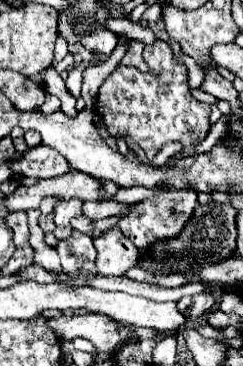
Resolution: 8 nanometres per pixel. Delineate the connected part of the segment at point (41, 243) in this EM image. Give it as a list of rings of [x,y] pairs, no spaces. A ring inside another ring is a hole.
[[[27,210],[27,216],[29,216],[29,230],[31,230],[31,246],[35,250],[35,264],[41,266],[41,268],[45,268],[47,272],[59,274],[61,272],[59,256],[57,256],[55,248],[51,248],[51,246],[45,244],[43,230],[37,226],[41,210]]]

